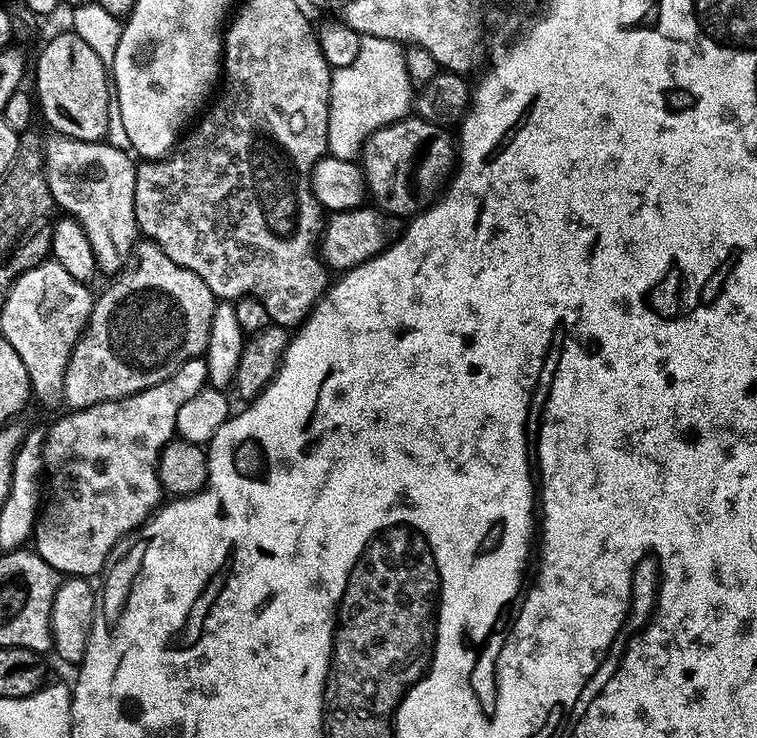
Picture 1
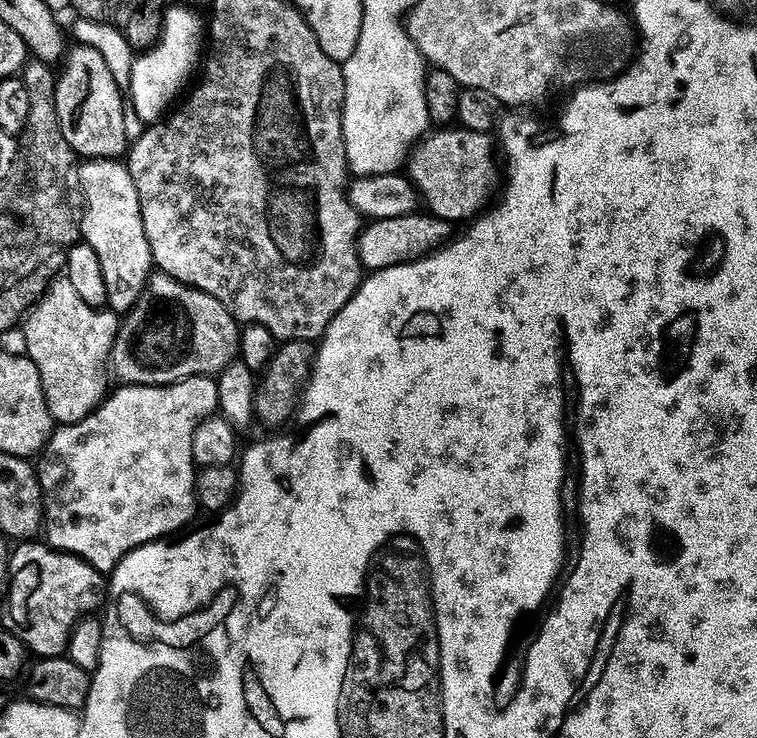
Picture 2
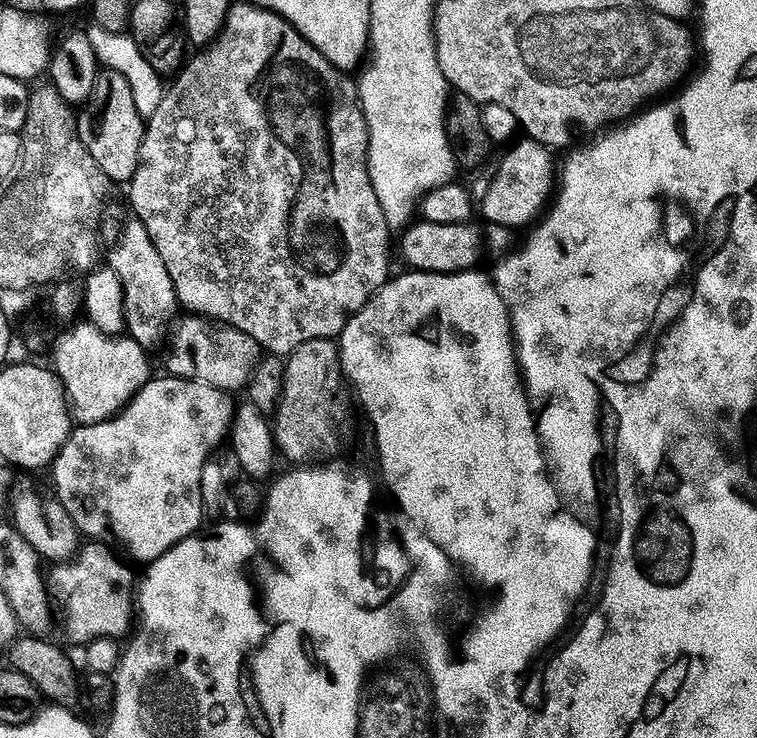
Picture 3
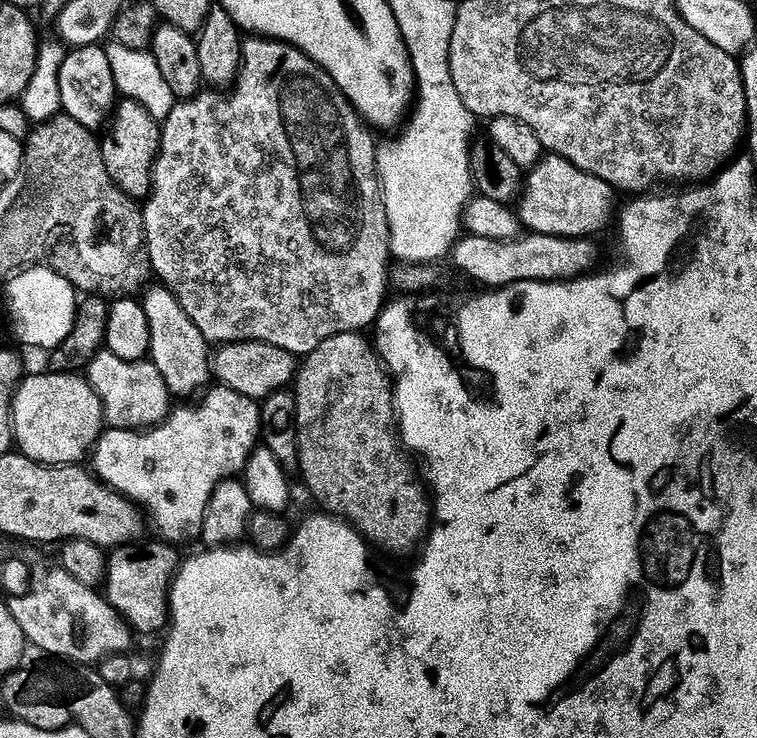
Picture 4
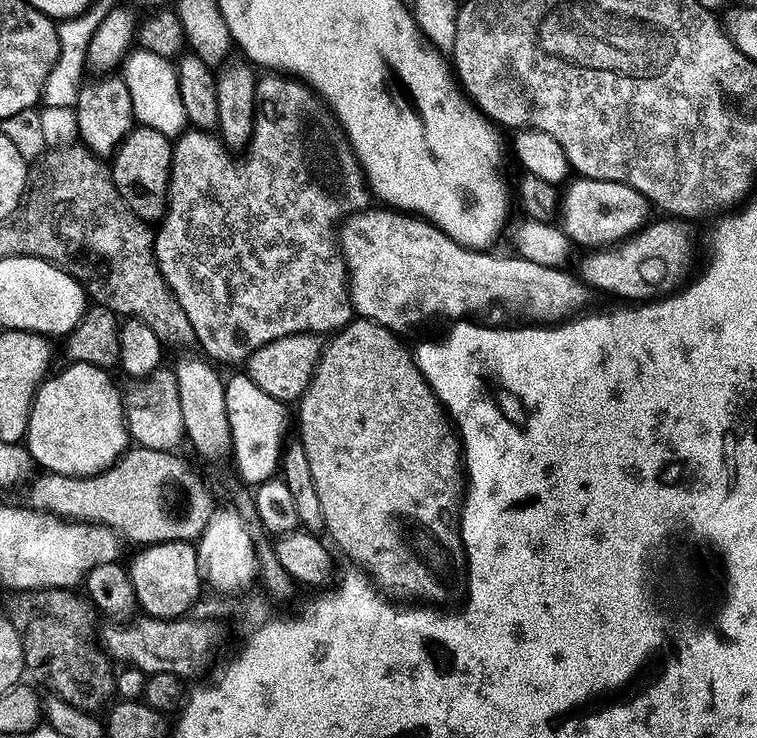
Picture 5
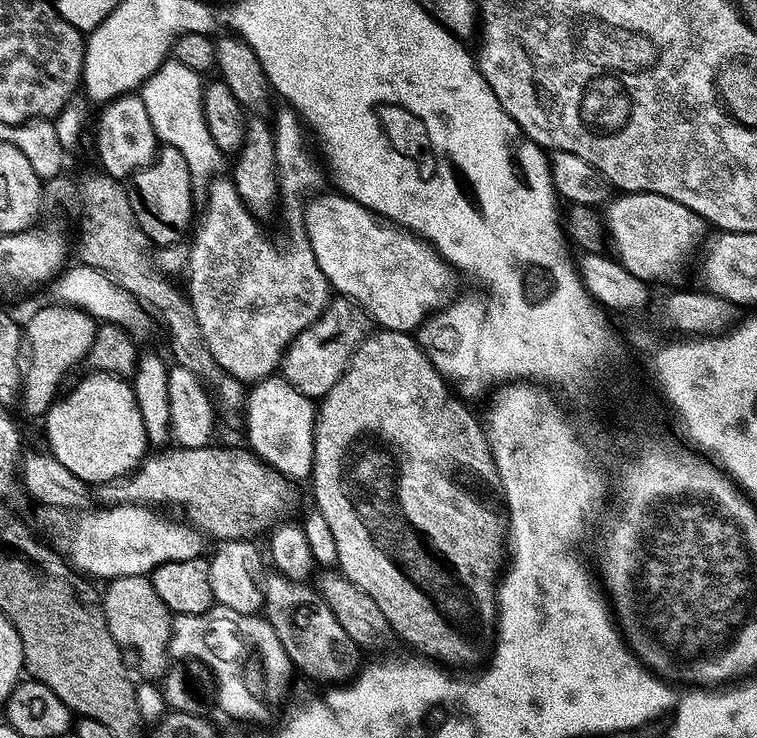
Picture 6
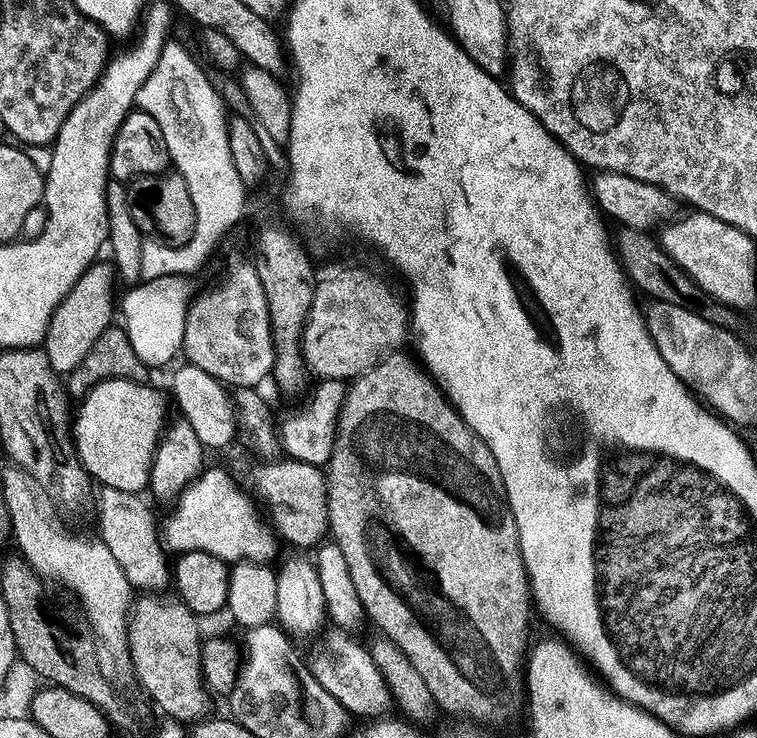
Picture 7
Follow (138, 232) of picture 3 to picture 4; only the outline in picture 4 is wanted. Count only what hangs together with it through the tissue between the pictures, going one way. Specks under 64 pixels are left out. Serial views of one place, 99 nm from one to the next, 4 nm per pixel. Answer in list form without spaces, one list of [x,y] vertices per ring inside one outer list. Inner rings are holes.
[[[159,282],[153,285],[153,288],[145,287],[142,292],[144,313],[150,330],[148,356],[162,374],[169,393],[173,397],[188,398],[191,397],[188,396],[191,392],[199,393],[209,383],[210,344],[198,330],[198,326],[190,322],[186,310],[182,310],[178,298],[174,298],[172,291]]]

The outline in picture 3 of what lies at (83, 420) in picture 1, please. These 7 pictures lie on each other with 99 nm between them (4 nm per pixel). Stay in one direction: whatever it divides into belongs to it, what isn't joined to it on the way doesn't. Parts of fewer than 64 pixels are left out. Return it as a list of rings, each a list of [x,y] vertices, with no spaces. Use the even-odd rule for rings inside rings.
[[[160,374],[160,377],[148,379],[147,382],[136,393],[132,394],[129,401],[119,415],[110,417],[102,422],[94,422],[83,426],[73,427],[72,433],[66,438],[66,442],[60,447],[60,452],[52,459],[50,473],[52,472],[52,484],[56,487],[54,499],[66,510],[81,537],[91,538],[93,541],[103,541],[109,536],[117,540],[122,547],[128,551],[127,559],[144,560],[151,562],[157,560],[166,550],[170,550],[178,542],[185,540],[187,536],[193,535],[200,524],[200,519],[206,516],[206,509],[200,497],[200,479],[202,478],[202,466],[207,462],[208,457],[217,451],[225,443],[228,430],[232,427],[232,414],[234,411],[233,397],[220,388],[210,386],[206,382],[197,380],[184,380],[181,376],[169,376]]]

